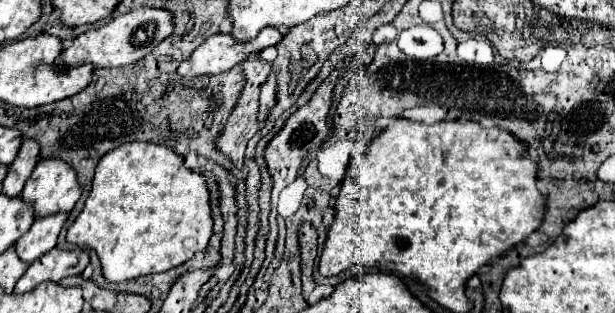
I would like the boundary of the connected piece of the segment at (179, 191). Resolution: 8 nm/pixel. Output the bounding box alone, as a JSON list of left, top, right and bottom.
[66,142,212,282]

